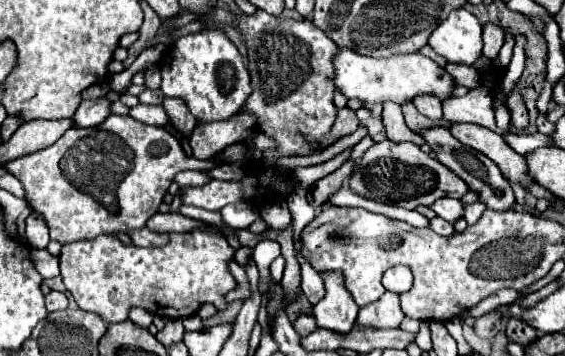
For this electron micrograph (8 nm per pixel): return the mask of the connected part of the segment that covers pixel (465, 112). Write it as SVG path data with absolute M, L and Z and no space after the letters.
M477 86L473 90L469 90L465 96L461 98L451 98L449 102L443 104L443 118L449 122L471 122L471 124L479 124L485 126L497 134L501 134L503 138L545 138L539 132L503 132L497 124L495 124L495 116L493 116L493 108L491 108L491 94L485 90L485 86Z

